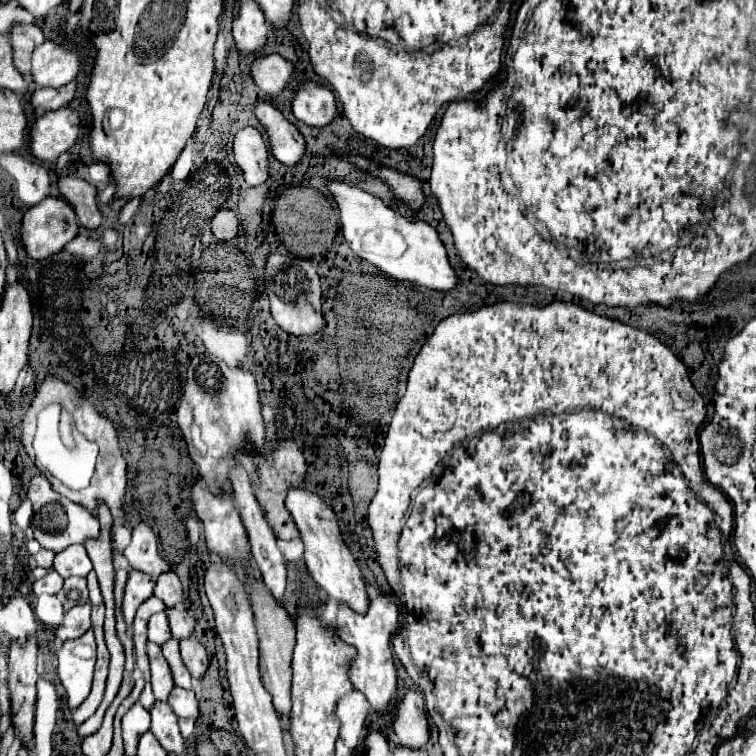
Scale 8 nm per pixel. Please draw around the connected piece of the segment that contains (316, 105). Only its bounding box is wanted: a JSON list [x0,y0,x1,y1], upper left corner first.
[292,83,338,127]

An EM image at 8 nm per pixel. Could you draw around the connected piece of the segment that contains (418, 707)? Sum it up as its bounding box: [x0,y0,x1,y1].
[394,691,430,749]

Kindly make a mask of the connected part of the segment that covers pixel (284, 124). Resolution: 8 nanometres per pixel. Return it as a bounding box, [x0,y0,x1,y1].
[254,101,306,167]

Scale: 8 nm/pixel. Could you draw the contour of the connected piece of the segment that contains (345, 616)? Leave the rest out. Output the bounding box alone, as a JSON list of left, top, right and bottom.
[336,595,400,715]

